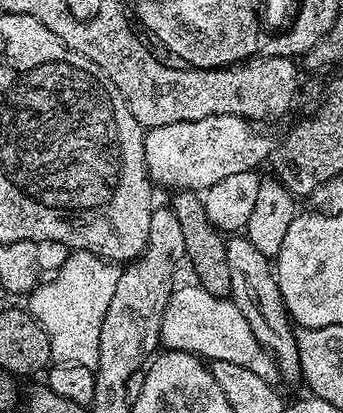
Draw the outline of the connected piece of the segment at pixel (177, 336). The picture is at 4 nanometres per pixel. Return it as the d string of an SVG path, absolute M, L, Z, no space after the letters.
M198 285L178 286L171 293L167 301L167 309L163 309L160 346L171 351L186 351L213 363L227 361L231 365L243 365L243 369L251 369L251 373L256 373L258 377L263 377L263 381L271 384L276 384L279 379L276 361L265 350L265 346L257 340L255 333L251 333L251 325L247 325L247 317L243 317L243 313L232 298L207 293L206 289Z

